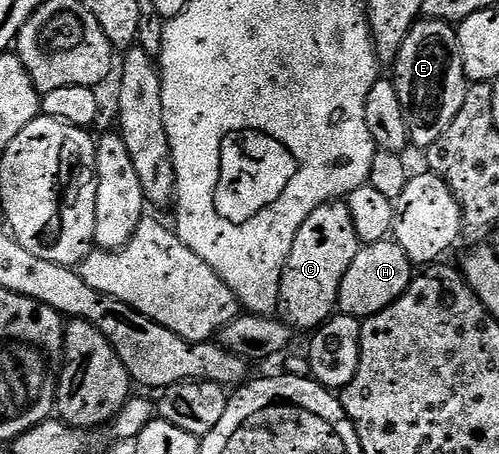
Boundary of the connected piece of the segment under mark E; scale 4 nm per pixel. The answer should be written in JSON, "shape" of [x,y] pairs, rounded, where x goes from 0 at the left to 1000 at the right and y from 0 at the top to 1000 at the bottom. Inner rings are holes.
{"shape":[[[848,40],[832,51],[802,108],[798,134],[788,141],[786,156],[792,165],[788,172],[794,176],[798,211],[814,244],[814,267],[822,273],[824,317],[832,326],[838,322],[840,328],[864,324],[874,311],[882,311],[882,302],[890,302],[890,293],[898,293],[898,275],[914,267],[914,249],[922,249],[922,240],[930,236],[938,176],[918,97],[916,66],[888,42]]]}

